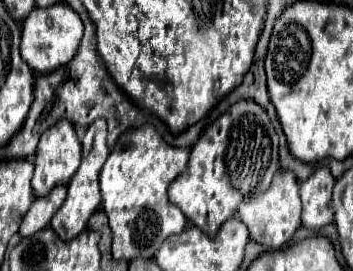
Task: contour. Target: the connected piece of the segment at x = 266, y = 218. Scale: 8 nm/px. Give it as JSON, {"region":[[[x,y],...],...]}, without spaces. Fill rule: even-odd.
{"region":[[[278,171],[274,175],[270,189],[248,203],[242,203],[238,207],[238,215],[248,225],[250,237],[256,243],[264,245],[266,249],[280,249],[284,243],[292,239],[296,229],[300,227],[300,195],[298,195],[298,179],[294,177],[294,173]]]}

